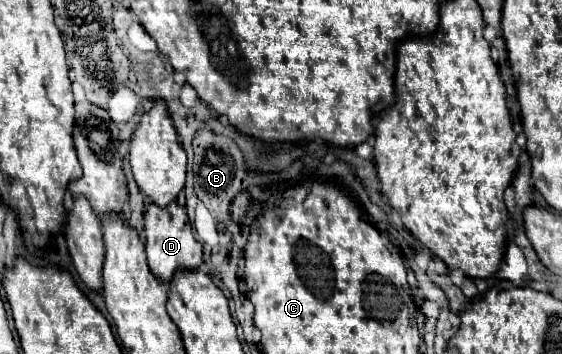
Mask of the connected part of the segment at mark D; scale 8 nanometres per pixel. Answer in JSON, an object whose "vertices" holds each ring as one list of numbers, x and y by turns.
{"vertices":[[178,203,168,205,166,209,158,209,158,205,150,205,146,211,146,253,148,253,148,265,150,271,158,277,162,283,170,283,178,269,198,269,202,265,202,245,194,239,186,209]]}

